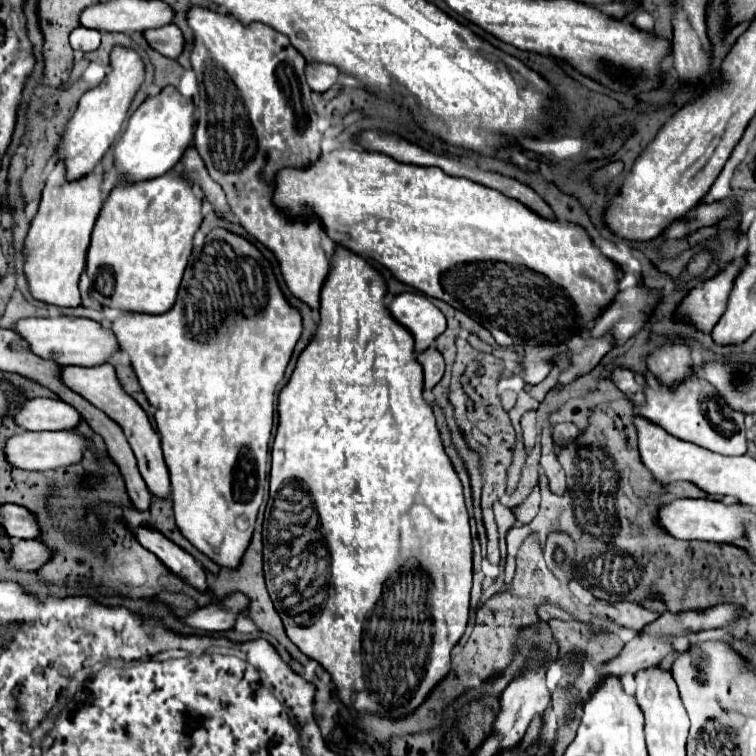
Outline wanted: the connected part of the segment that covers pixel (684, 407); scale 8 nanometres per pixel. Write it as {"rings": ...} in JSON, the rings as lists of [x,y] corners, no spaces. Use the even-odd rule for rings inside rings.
{"rings":[[[616,369],[612,375],[614,383],[624,391],[628,397],[636,391],[646,393],[646,403],[636,407],[636,413],[662,425],[670,435],[706,447],[710,451],[722,455],[744,455],[746,453],[746,435],[744,435],[744,415],[730,409],[722,403],[718,393],[710,383],[700,381],[698,377],[688,377],[676,389],[654,389],[650,385],[638,385],[634,381],[634,373],[628,369]]]}

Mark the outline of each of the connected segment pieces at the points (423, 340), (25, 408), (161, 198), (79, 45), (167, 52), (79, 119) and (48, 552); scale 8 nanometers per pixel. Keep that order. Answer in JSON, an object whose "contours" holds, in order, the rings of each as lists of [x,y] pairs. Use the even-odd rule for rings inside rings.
{"contours":[[[[400,293],[390,303],[390,313],[414,335],[416,353],[428,349],[434,339],[444,333],[446,317],[444,313],[420,293]]],[[[30,399],[16,413],[16,423],[28,431],[76,429],[80,421],[82,415],[62,399]]],[[[170,169],[168,173],[146,181],[118,181],[104,201],[100,215],[92,231],[92,243],[86,255],[86,273],[92,283],[94,299],[106,307],[142,311],[142,313],[166,313],[178,295],[178,287],[192,253],[194,233],[202,225],[202,197],[192,193],[190,181]],[[102,267],[108,267],[114,275],[102,275]]],[[[80,25],[70,33],[70,45],[76,51],[96,51],[100,47],[100,33]]],[[[166,25],[162,29],[152,29],[144,33],[150,47],[154,47],[158,53],[170,59],[178,59],[184,51],[184,35],[176,25]]],[[[116,45],[110,51],[108,75],[102,79],[100,85],[96,85],[94,89],[84,93],[74,117],[66,125],[66,131],[62,135],[62,143],[58,145],[60,157],[66,163],[68,179],[82,177],[82,175],[90,173],[100,163],[102,155],[110,149],[116,135],[120,133],[122,123],[126,119],[126,113],[128,113],[128,109],[130,109],[130,105],[132,105],[142,83],[144,83],[144,61],[142,61],[142,57],[130,47]]],[[[22,539],[12,547],[12,563],[18,569],[40,569],[52,559],[54,551],[40,539]]]]}

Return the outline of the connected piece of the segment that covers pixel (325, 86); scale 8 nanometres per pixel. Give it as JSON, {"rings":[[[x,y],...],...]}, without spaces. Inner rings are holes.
{"rings":[[[308,65],[306,77],[312,91],[324,93],[338,81],[338,69],[334,65]]]}

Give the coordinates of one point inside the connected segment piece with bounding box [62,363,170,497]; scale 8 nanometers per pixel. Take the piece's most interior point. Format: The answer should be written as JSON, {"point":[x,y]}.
{"point":[100,385]}

